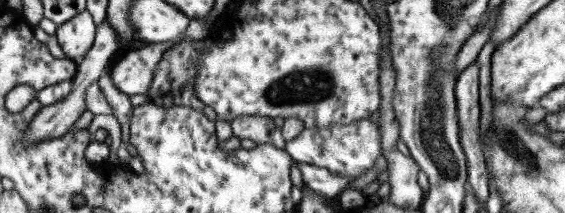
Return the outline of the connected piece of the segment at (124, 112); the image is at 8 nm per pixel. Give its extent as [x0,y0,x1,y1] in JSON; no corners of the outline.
[97,73,132,142]

